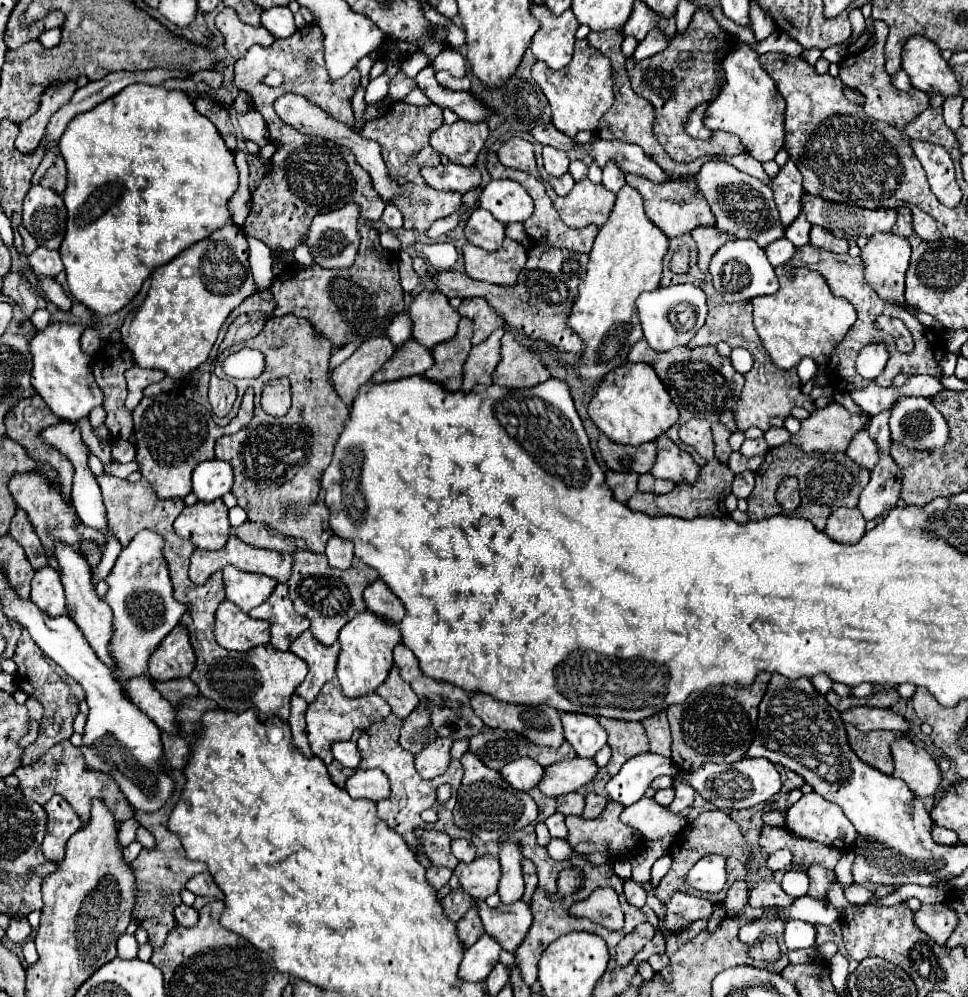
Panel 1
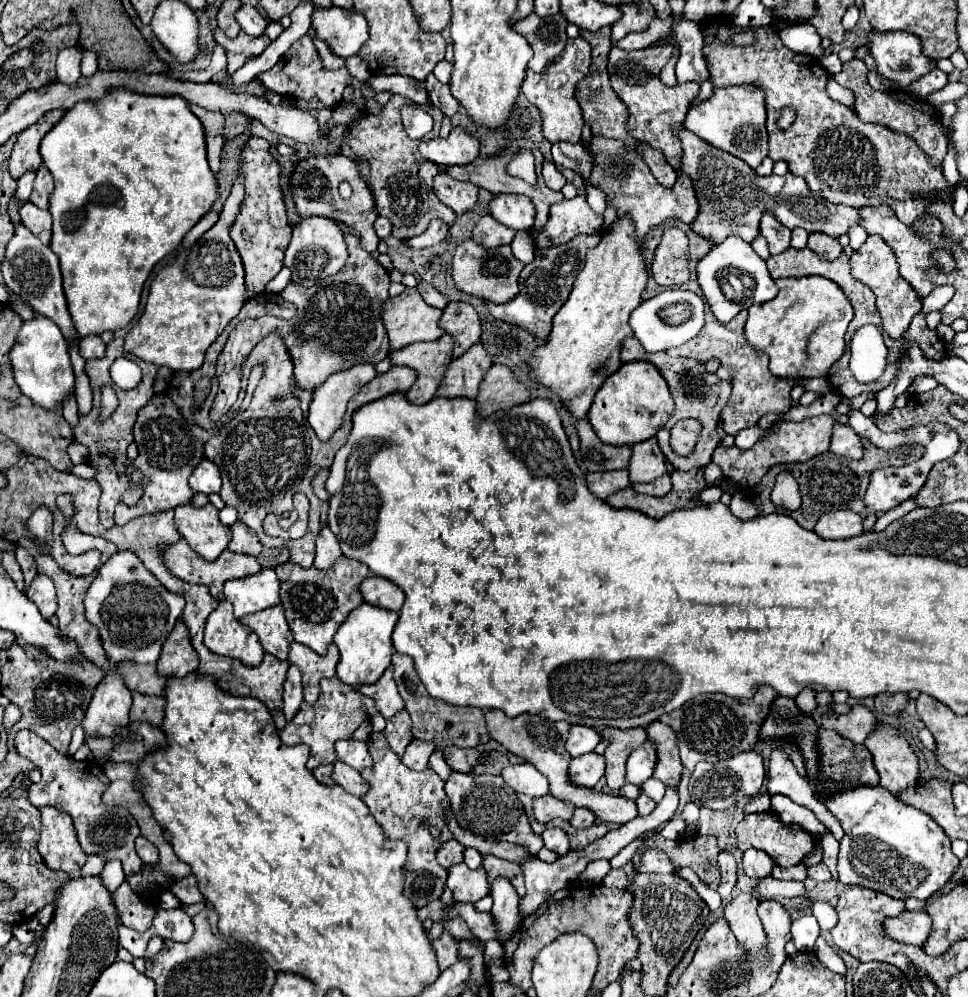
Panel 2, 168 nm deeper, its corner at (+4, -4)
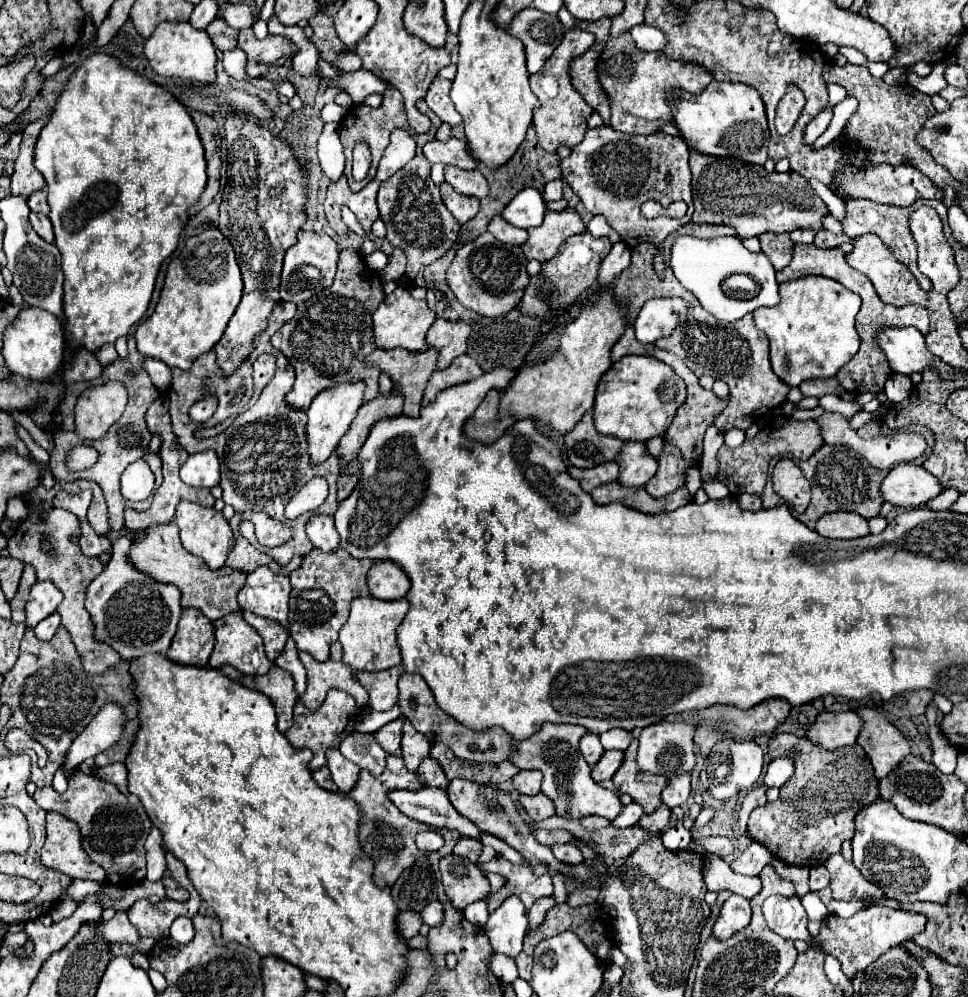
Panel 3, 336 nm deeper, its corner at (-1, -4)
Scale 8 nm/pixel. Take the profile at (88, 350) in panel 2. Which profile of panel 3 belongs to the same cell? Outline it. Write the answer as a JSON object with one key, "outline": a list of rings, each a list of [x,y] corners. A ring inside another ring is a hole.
{"outline":[[[103,345],[103,347],[97,351],[97,359],[99,359],[99,363],[101,363],[103,367],[111,365],[111,363],[117,359],[115,347],[113,347],[113,345]]]}

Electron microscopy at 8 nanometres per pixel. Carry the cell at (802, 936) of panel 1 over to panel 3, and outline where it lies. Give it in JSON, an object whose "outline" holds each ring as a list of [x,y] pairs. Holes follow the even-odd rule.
{"outline":[[[807,893],[807,895],[801,897],[801,901],[803,901],[803,907],[805,907],[809,919],[823,919],[823,917],[827,917],[827,907],[823,905],[823,901],[819,899],[817,893]]]}

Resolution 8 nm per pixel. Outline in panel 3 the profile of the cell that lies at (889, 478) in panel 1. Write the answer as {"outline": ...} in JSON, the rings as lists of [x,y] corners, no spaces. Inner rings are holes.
{"outline":[[[897,465],[889,471],[883,485],[883,499],[895,507],[917,509],[937,497],[943,487],[939,479],[917,465]]]}

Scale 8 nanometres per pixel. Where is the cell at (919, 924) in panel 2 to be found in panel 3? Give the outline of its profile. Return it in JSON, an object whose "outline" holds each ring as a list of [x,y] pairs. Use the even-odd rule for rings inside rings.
{"outline":[[[869,905],[849,919],[827,915],[821,921],[821,929],[819,929],[819,935],[815,937],[815,945],[819,945],[825,953],[833,955],[841,963],[841,971],[849,979],[853,979],[857,973],[865,971],[889,947],[903,943],[907,939],[913,939],[917,933],[921,933],[923,927],[925,927],[925,917],[921,915],[883,907],[883,905]]]}

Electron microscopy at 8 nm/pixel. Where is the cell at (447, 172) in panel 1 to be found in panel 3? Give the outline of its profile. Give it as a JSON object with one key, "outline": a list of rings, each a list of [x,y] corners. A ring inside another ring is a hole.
{"outline":[[[443,183],[439,189],[441,189],[441,199],[443,199],[445,207],[451,211],[451,215],[459,223],[467,223],[469,219],[473,219],[477,215],[477,211],[479,211],[479,199],[475,199],[475,197],[471,199],[471,197],[459,195],[447,183]]]}

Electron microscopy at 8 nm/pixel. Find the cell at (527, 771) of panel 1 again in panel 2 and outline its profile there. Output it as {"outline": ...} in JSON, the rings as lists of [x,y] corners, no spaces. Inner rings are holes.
{"outline":[[[530,763],[508,765],[502,771],[504,781],[516,791],[530,797],[542,797],[548,793],[548,779]]]}

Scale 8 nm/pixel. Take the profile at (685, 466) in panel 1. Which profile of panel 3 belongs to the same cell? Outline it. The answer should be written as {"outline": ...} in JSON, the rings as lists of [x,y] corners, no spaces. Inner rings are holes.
{"outline":[[[625,441],[615,461],[619,465],[619,483],[625,487],[645,487],[657,473],[657,461],[647,453],[643,443]]]}

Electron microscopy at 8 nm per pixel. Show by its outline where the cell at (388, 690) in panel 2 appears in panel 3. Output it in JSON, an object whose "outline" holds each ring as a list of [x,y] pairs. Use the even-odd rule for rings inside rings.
{"outline":[[[391,667],[385,671],[377,671],[377,673],[367,673],[367,671],[359,671],[357,679],[359,683],[369,691],[371,697],[371,709],[375,711],[389,711],[397,699],[397,679],[401,675],[401,667]]]}

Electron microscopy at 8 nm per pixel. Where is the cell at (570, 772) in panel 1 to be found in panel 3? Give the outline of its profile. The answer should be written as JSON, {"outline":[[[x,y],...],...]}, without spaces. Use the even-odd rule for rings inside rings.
{"outline":[[[605,751],[601,761],[593,767],[593,779],[597,783],[601,783],[605,779],[611,779],[615,775],[615,771],[621,767],[623,757],[625,757],[623,751]]]}

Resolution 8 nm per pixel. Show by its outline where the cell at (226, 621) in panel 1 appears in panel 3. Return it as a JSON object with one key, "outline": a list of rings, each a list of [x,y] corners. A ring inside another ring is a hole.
{"outline":[[[231,613],[215,623],[215,649],[209,659],[209,667],[221,669],[223,665],[231,665],[239,669],[243,675],[265,675],[273,665],[263,651],[263,641],[259,633],[243,621],[241,613]]]}

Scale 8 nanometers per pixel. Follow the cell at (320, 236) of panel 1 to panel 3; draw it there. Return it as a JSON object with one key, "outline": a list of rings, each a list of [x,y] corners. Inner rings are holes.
{"outline":[[[301,231],[297,237],[297,243],[287,249],[285,261],[283,261],[283,271],[281,271],[281,301],[291,301],[291,303],[303,303],[317,295],[319,291],[327,289],[333,283],[335,271],[337,271],[337,261],[339,261],[339,251],[335,241],[329,235],[317,235],[317,233],[307,233]]]}

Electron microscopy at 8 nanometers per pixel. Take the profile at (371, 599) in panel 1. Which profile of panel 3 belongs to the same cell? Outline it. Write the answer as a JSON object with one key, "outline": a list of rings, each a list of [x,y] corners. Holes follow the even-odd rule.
{"outline":[[[377,561],[369,571],[367,583],[371,595],[385,601],[403,597],[411,587],[405,571],[393,561]]]}

